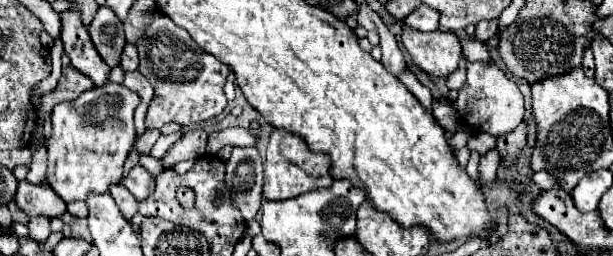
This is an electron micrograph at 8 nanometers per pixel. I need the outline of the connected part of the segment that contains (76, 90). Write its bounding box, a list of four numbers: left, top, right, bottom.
[41,65,93,115]

